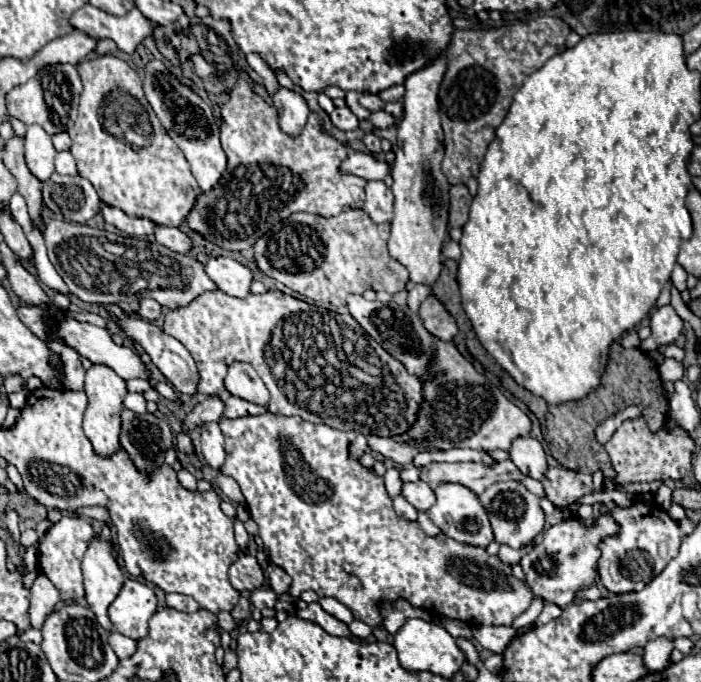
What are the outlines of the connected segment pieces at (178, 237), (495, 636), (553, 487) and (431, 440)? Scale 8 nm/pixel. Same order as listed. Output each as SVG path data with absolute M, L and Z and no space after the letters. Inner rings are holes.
M157 226L155 228L155 240L163 246L167 246L173 252L181 252L187 254L187 250L191 248L191 238L181 232L179 228L165 228L165 226Z
M473 626L473 638L487 650L503 654L505 646L517 636L517 630L511 626Z
M561 466L549 468L547 474L543 476L541 484L547 492L547 498L559 508L573 504L573 502L577 502L577 498L591 492L591 476L589 474L567 470Z
M435 338L435 370L437 378L423 382L425 402L421 404L419 418L405 434L393 438L369 436L367 444L371 450L383 454L397 464L409 464L417 452L423 450L449 450L449 448L473 448L473 450L509 450L511 442L519 436L529 436L531 420L519 410L503 392L479 374L469 360L465 360L453 342Z

